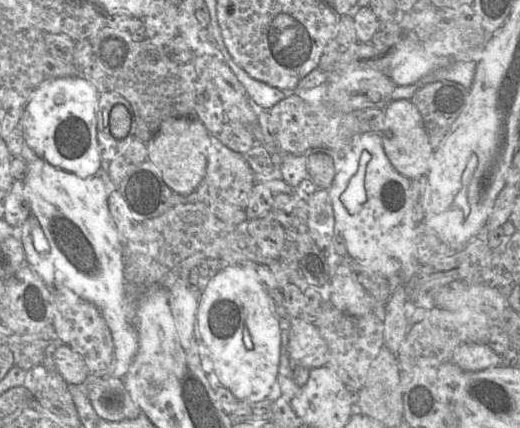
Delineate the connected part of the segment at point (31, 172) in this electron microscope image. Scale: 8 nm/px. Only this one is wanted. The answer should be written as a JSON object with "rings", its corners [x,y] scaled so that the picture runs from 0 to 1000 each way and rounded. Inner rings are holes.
{"rings":[[[46,329],[38,362],[52,383],[46,418],[50,458],[58,477],[58,502],[37,535],[37,556],[48,589],[50,617],[100,675],[135,675],[152,694],[188,720],[206,755],[217,797],[217,836],[208,879],[237,886],[252,855],[263,820],[263,771],[256,764],[256,720],[267,666],[248,661],[240,650],[238,565],[231,556],[208,484],[210,453],[223,444],[204,400],[173,416],[156,416],[121,400],[73,367]]]}

